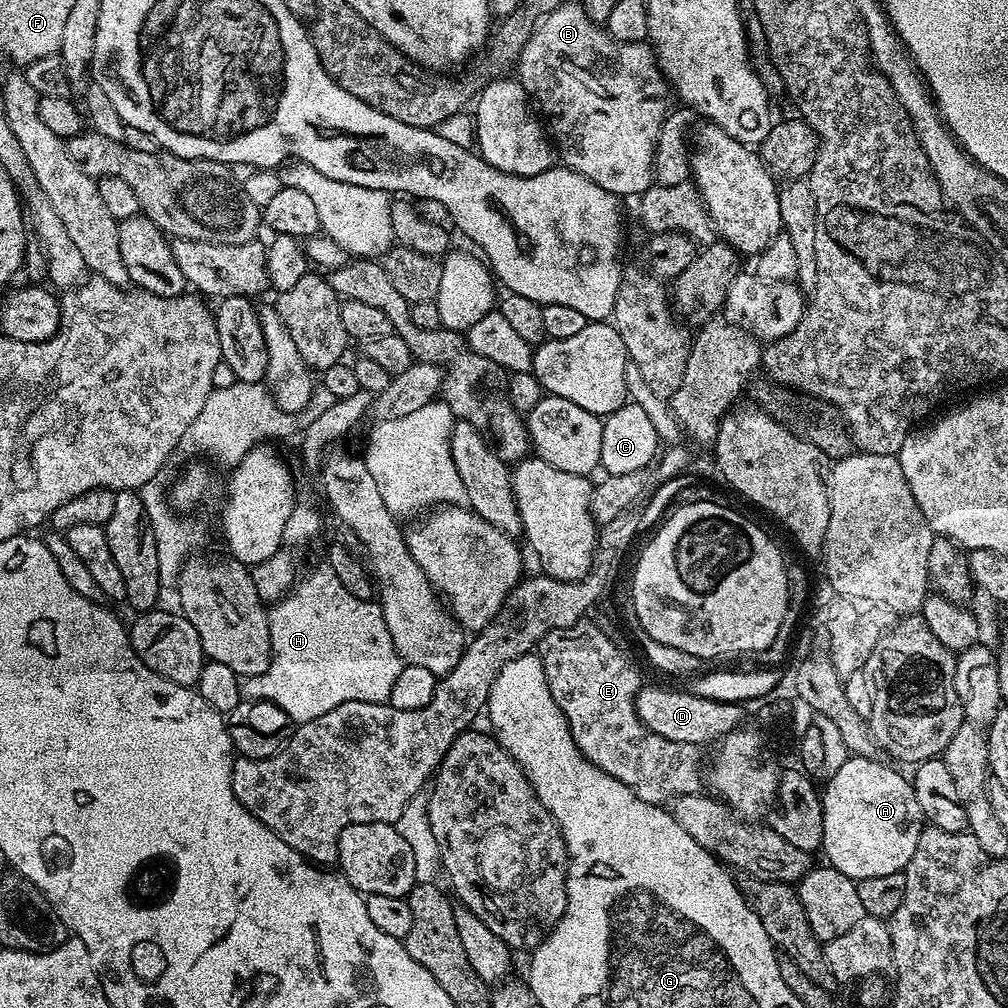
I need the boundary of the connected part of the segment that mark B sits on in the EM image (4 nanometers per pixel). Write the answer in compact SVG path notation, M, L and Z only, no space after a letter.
M561 2L550 15L541 19L534 34L530 34L530 42L522 46L518 79L535 107L544 116L548 115L546 124L555 151L567 167L621 198L639 198L652 187L658 134L670 111L670 85L647 43L617 44L597 21L585 14L579 2Z

